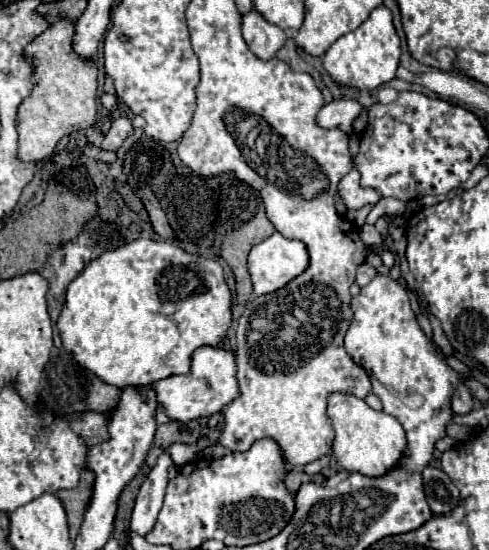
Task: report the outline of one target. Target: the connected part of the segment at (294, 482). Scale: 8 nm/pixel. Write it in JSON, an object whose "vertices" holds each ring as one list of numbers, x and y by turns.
{"vertices":[[293,468,293,470,289,470,289,472,285,474,283,484,285,484,285,488,287,488,289,492,297,492,301,484,305,484,305,482,309,482,309,480,311,480,311,482,319,482,319,480,323,480,323,478,325,478,323,474,313,474,313,476,309,476,309,474,305,474,303,470]]}

